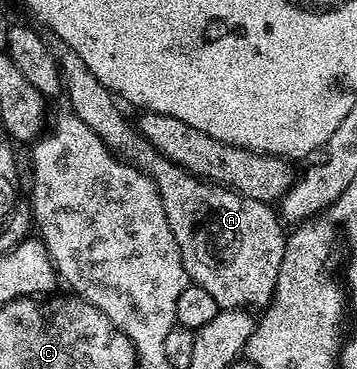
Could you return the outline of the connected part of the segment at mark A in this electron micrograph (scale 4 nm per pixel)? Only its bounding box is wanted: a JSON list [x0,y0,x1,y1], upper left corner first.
[47,37,287,310]

